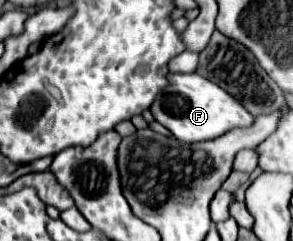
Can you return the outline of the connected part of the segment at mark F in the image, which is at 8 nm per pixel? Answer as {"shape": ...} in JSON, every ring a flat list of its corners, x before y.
{"shape":[[168,73,168,85,162,89,162,93,158,93,150,111,158,123,170,129,172,135,184,143,210,141,222,133,228,133,230,129,250,127,254,123,254,115,250,115,238,99,198,73]]}

